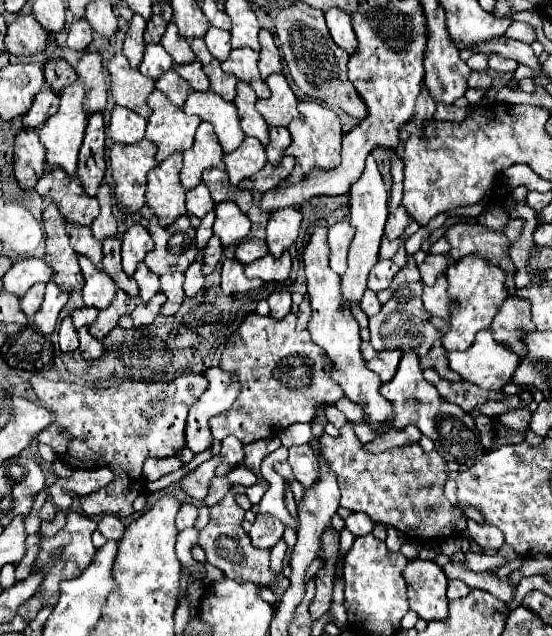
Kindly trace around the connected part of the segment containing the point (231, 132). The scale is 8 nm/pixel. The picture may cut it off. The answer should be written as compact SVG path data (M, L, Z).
M190 90L184 110L188 114L200 116L200 120L206 120L214 126L214 132L216 132L224 152L236 150L242 144L242 140L246 138L246 134L242 132L242 128L238 124L238 110L234 108L234 104L226 102L214 90L206 90L206 92Z

